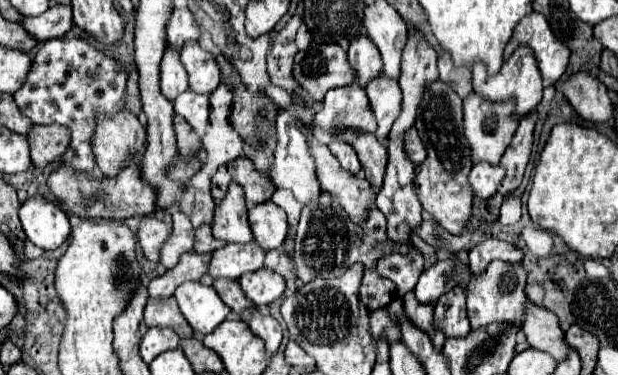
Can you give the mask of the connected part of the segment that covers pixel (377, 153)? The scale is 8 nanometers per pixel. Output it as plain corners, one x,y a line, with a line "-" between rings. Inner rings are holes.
342,132
338,136
340,140
348,142
354,146
358,152
358,160
364,168
366,180
372,184
372,190
378,192
384,182
384,172
386,172
386,146
376,140
374,134
358,134
358,132

